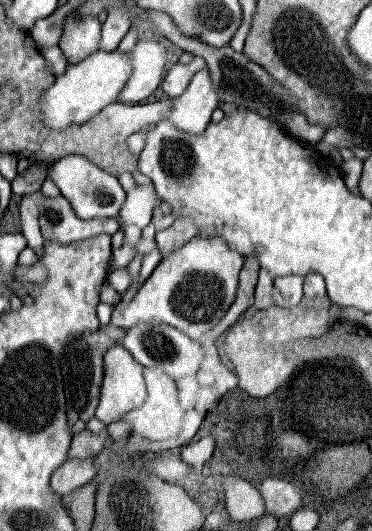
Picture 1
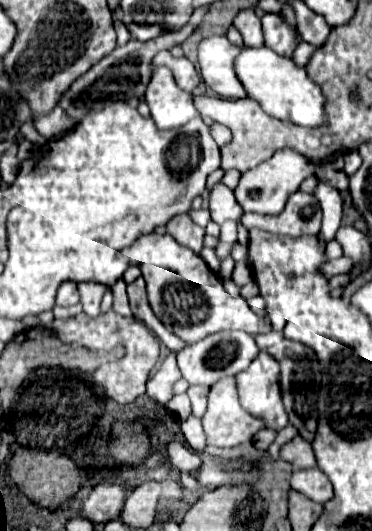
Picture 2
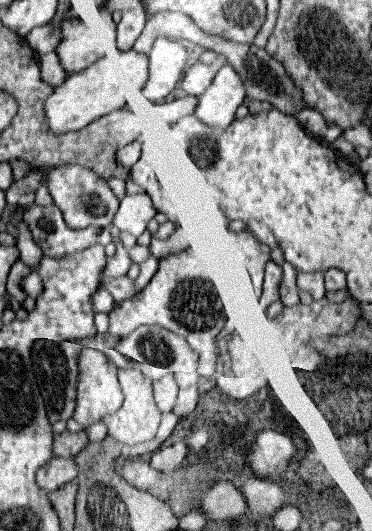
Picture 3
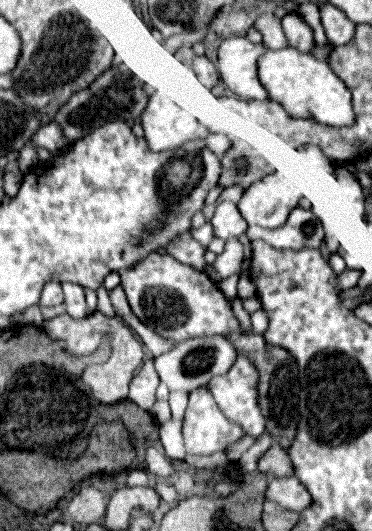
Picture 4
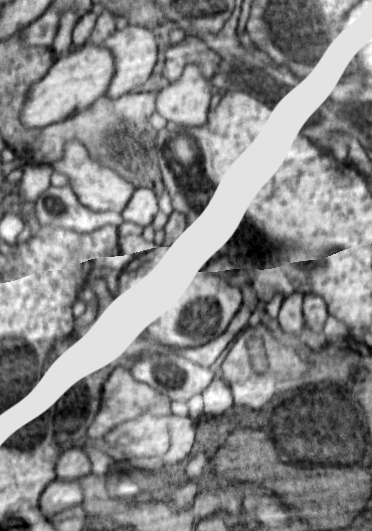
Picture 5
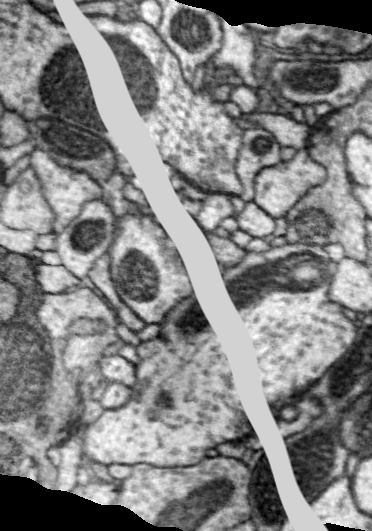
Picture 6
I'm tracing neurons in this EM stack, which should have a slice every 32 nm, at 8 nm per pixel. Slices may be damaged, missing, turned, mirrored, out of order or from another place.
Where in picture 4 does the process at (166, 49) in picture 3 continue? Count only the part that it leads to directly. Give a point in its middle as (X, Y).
(237, 59)

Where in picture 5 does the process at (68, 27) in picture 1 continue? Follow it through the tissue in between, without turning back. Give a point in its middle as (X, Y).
(84, 28)

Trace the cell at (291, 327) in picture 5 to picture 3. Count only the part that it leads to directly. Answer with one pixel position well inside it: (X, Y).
(314, 283)

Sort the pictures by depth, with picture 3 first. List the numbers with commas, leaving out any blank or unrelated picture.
3, 1, 2, 4, 6, 5

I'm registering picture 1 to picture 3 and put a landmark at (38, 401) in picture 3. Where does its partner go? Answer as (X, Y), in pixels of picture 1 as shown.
(60, 398)

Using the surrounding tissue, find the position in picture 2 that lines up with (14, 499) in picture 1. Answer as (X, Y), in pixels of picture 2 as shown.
(368, 505)

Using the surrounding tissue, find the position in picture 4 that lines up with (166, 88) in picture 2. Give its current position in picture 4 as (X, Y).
(163, 106)

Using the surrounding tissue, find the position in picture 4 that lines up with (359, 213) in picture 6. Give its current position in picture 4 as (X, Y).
(275, 108)

